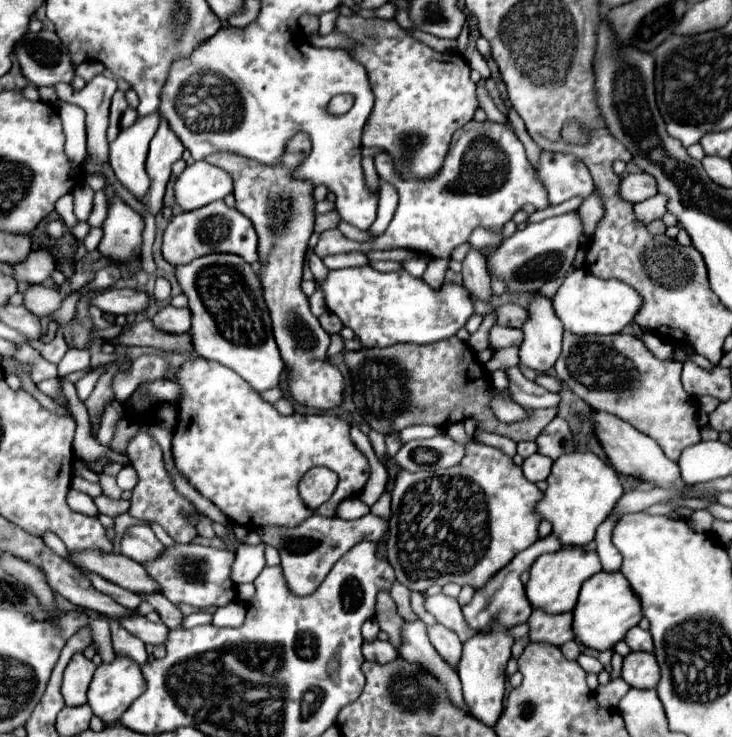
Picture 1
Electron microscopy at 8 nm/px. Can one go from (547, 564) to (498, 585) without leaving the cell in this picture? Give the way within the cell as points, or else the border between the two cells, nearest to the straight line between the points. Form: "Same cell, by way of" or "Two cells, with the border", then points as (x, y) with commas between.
Two cells, with the border (530, 571), (531, 566), (535, 563), (535, 560), (539, 558), (539, 556), (559, 551), (561, 550), (561, 548), (564, 547)

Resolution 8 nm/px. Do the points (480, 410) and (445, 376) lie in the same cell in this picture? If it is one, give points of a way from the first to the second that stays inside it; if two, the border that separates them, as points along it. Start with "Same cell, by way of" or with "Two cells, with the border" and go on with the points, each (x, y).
Same cell, by way of (463, 391)

